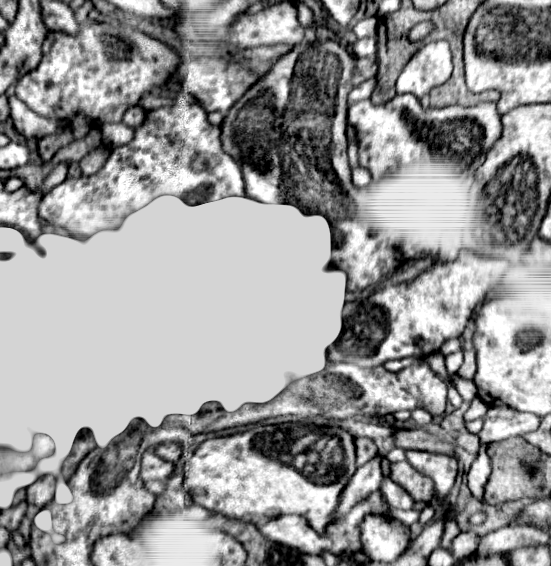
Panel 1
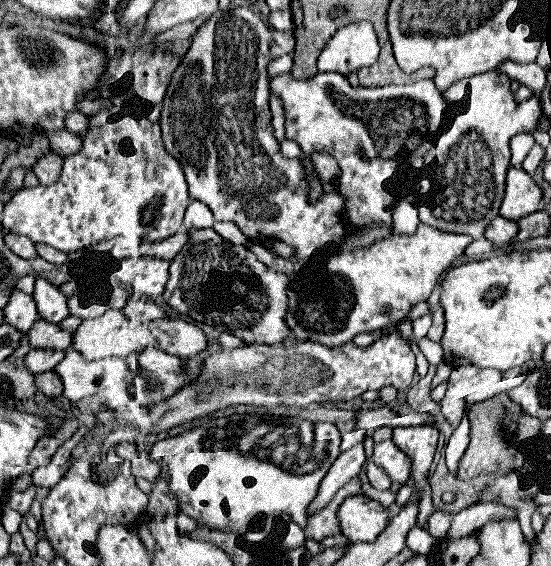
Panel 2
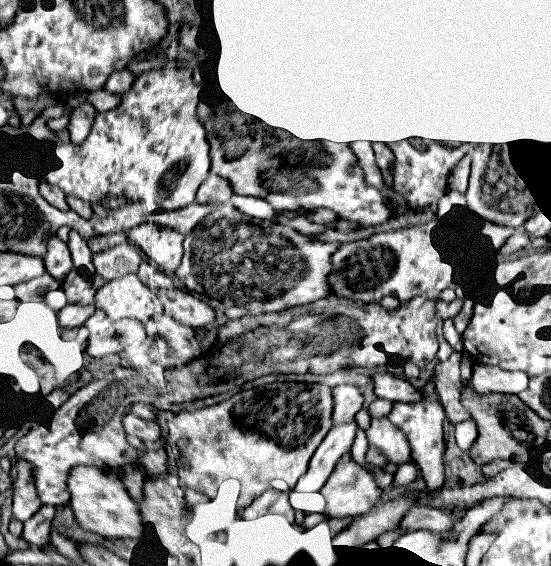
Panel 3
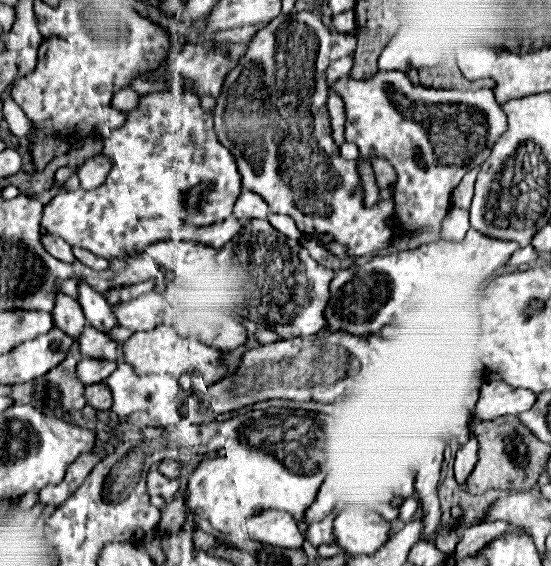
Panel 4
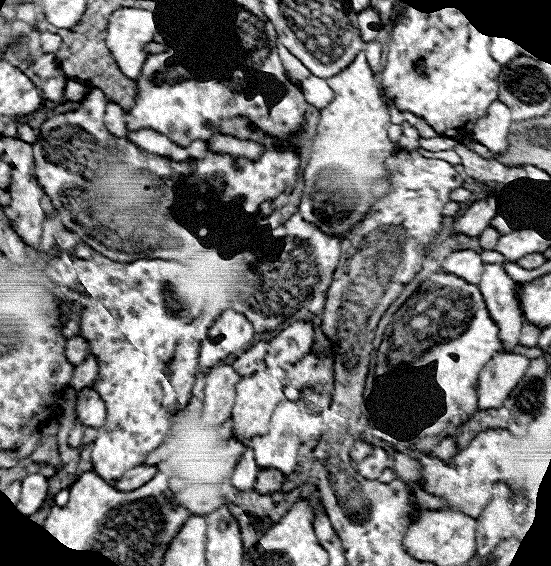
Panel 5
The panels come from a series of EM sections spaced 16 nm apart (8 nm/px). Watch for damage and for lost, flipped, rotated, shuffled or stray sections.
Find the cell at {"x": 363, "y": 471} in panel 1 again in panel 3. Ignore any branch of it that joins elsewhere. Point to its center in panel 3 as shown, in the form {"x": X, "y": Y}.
{"x": 323, "y": 461}

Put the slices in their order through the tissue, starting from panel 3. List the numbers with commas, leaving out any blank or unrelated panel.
3, 5, 4, 2, 1

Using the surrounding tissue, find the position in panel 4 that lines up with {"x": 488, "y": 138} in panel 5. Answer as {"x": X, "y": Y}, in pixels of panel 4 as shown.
{"x": 488, "y": 397}

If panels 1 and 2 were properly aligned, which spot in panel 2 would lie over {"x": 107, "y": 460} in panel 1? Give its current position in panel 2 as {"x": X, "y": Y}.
{"x": 77, "y": 455}

